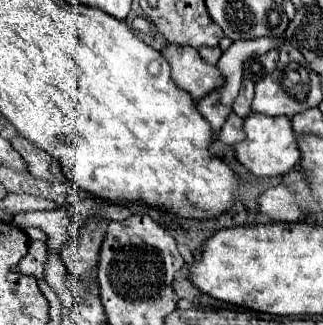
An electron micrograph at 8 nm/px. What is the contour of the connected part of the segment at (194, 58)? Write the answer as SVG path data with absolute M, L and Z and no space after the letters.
M167 45L161 53L169 61L177 85L185 89L195 101L223 87L223 75L217 71L217 67L205 63L197 49Z

